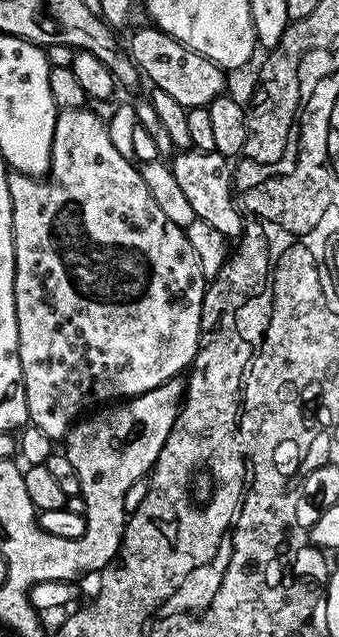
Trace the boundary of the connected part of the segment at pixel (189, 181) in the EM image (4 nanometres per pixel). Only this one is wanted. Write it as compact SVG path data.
M182 151L173 158L172 168L195 218L216 228L227 239L242 236L244 218L232 192L232 165L227 158L215 152Z

